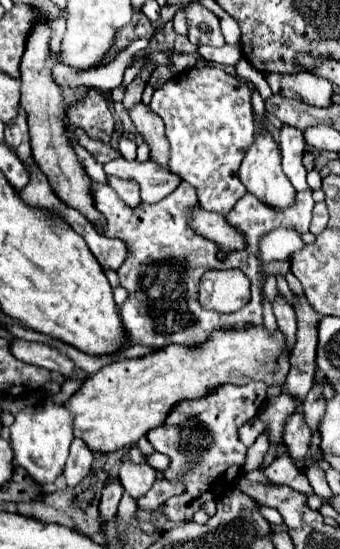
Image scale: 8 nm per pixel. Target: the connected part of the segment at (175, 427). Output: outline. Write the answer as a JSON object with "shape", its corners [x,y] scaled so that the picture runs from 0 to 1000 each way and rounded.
{"shape":[[[732,696],[721,703],[638,703],[585,729],[538,729],[532,736],[515,736],[485,769],[432,787],[444,812],[503,834],[491,874],[532,874],[550,885],[538,900],[485,914],[479,933],[497,947],[562,947],[574,929],[585,929],[603,911],[632,907],[650,893],[691,882],[697,860],[715,849],[726,823],[721,809],[703,801],[697,783],[774,743],[785,729],[779,710],[779,696]]]}

